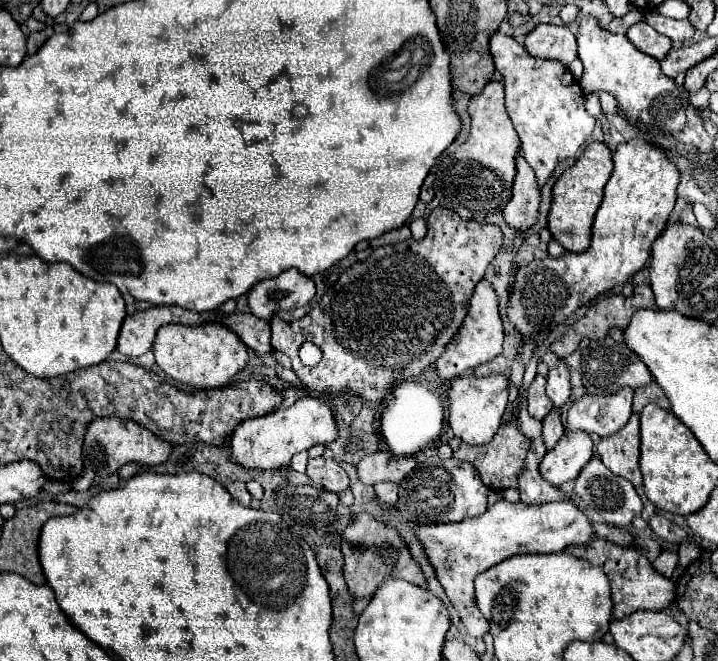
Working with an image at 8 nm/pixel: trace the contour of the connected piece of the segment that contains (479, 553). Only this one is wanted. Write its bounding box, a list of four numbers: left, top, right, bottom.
[416,499,596,639]

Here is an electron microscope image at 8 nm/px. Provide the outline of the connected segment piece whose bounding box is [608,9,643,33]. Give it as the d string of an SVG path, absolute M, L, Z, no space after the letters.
M632 9L630 13L626 13L624 17L620 17L620 19L614 19L610 25L608 25L608 29L612 31L612 33L626 33L633 24L641 21L643 18L643 14L638 9Z

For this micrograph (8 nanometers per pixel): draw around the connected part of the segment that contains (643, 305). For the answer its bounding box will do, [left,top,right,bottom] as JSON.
[550,285,658,357]

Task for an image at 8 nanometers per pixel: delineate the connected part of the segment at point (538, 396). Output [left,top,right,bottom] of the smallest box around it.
[528,375,552,419]

